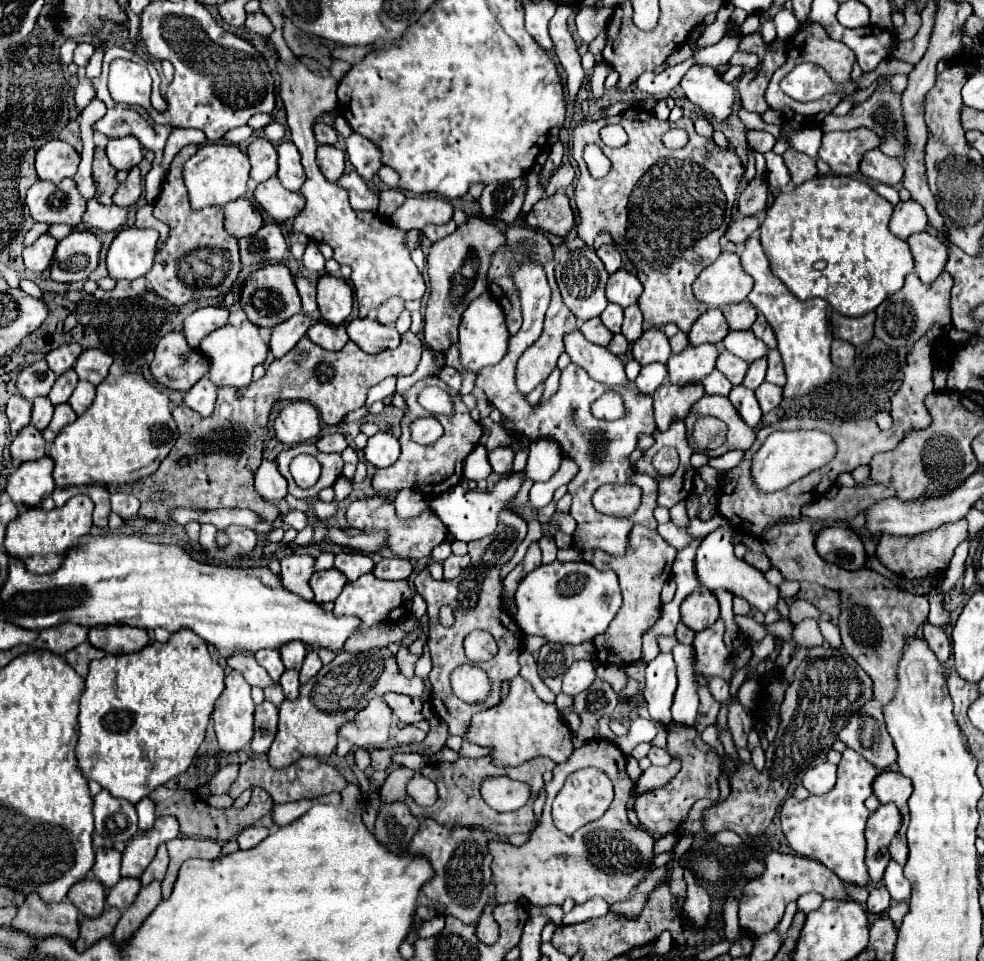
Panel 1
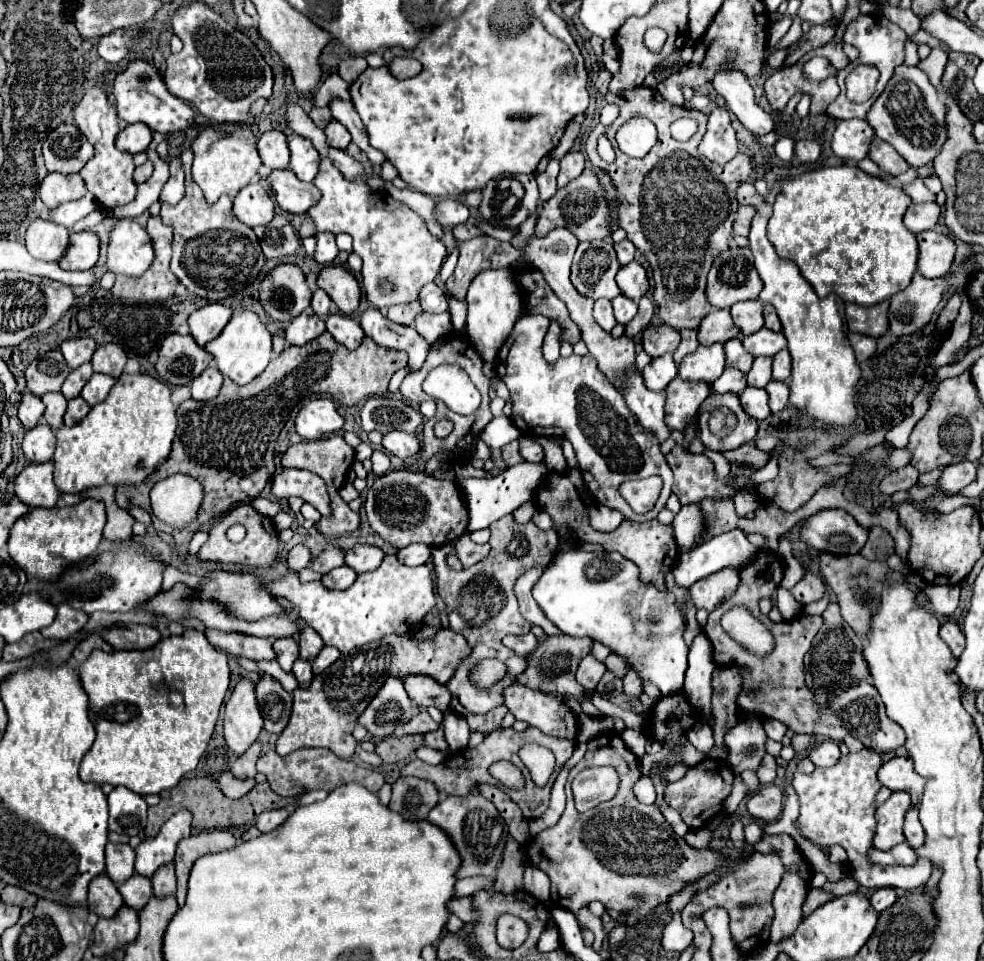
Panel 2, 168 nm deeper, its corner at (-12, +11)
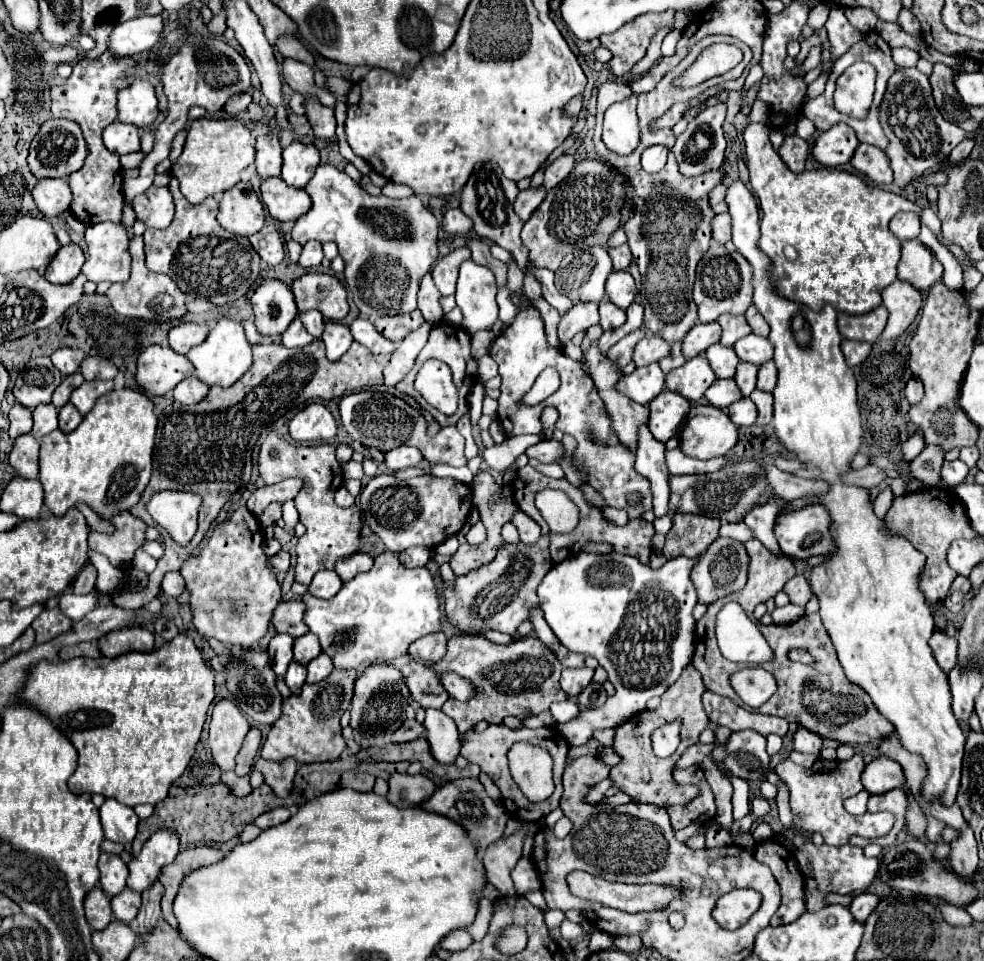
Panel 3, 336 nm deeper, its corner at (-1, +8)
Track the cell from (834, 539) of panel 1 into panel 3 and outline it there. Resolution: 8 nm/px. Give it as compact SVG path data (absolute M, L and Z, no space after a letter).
M806 505L784 511L776 517L774 535L786 557L808 559L832 551L828 511L820 505Z

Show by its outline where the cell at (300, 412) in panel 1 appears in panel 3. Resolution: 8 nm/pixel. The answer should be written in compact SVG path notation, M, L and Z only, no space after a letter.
M310 403L300 409L288 427L296 441L326 441L336 435L336 421L322 403Z

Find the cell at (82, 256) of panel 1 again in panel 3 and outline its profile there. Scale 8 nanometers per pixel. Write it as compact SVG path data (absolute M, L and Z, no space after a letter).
M70 243L70 245L58 249L58 253L52 259L52 263L48 265L44 277L54 285L70 283L72 279L76 279L80 275L84 261L86 261L86 257L84 257L82 249L74 243Z

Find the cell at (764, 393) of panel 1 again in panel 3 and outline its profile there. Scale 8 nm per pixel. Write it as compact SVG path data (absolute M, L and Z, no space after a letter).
M754 389L750 399L758 407L758 421L756 421L756 425L768 425L772 421L772 403L774 403L772 393L764 393L760 389Z

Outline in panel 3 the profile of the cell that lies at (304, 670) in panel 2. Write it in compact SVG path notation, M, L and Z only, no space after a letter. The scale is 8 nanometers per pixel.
M292 661L290 667L288 667L288 673L286 673L286 685L290 687L292 693L300 693L304 681L306 681L306 667L300 665L298 661Z

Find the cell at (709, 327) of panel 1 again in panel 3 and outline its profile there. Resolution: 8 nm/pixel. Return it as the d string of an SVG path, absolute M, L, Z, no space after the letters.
M714 321L714 323L696 323L684 337L682 341L682 353L686 359L692 359L692 357L698 357L702 355L710 345L718 343L720 341L720 335L722 335L722 329L720 325Z

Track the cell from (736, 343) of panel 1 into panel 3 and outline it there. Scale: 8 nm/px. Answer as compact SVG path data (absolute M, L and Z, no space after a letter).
M750 333L750 335L742 337L734 345L734 351L740 357L740 361L754 363L754 365L762 365L762 363L766 363L766 361L772 359L774 347L772 347L772 343L766 337L758 337L758 335Z

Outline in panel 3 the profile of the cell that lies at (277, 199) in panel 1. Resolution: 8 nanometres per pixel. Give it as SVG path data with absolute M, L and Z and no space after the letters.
M280 177L262 181L262 201L278 221L296 221L310 209L310 197L304 189L286 185Z

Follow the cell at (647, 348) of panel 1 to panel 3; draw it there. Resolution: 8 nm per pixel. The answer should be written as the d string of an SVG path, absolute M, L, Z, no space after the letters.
M648 333L638 345L634 347L634 363L636 367L644 367L650 363L656 363L658 359L670 355L670 345L664 343L662 337Z

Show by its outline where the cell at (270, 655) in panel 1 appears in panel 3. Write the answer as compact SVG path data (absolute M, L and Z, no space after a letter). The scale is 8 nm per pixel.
M278 633L270 645L268 645L268 653L270 653L270 665L274 669L276 675L284 675L290 661L292 661L292 643L294 639L288 633Z

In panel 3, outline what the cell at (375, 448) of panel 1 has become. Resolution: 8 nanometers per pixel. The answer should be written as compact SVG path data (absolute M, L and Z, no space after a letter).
M400 445L386 453L386 467L392 471L406 469L406 467L418 467L422 461L424 461L422 453L410 445Z

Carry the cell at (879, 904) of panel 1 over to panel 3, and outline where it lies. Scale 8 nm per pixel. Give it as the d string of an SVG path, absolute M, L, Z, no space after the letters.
M870 891L868 893L862 893L862 895L856 895L854 901L850 903L850 911L852 911L854 919L860 921L860 923L864 923L868 919L868 915L876 909L878 901L880 901L878 895L874 895Z

